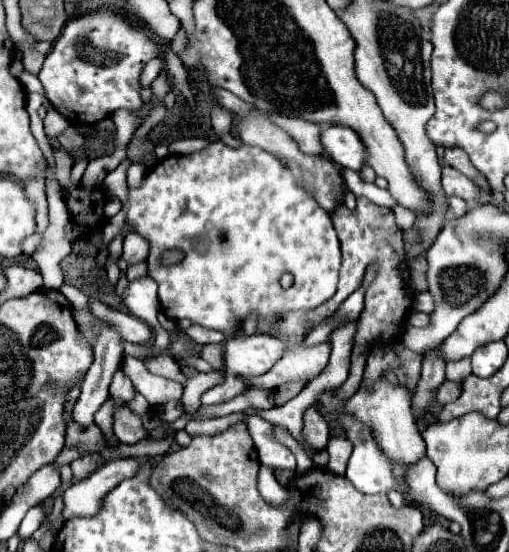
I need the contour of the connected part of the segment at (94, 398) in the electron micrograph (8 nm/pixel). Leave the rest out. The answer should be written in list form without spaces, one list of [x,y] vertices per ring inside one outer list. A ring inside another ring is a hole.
[[[75,312],[75,320],[77,324],[83,324],[83,326],[89,326],[93,332],[95,332],[95,344],[93,344],[93,354],[95,354],[95,360],[91,364],[91,368],[87,370],[85,374],[85,382],[81,386],[81,396],[75,404],[75,412],[73,412],[73,418],[81,424],[81,426],[87,426],[93,422],[93,414],[99,410],[99,406],[109,398],[109,384],[111,384],[111,378],[115,374],[115,370],[119,370],[121,366],[121,358],[123,358],[123,342],[117,340],[117,332],[103,320],[95,320],[93,316],[89,316],[87,312]]]

